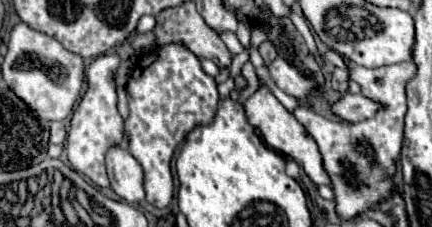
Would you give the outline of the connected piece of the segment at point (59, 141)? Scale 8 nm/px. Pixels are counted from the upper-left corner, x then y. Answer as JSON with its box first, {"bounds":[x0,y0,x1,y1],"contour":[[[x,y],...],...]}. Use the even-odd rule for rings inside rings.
{"bounds":[51,123,65,145],"contour":[[[51,123],[51,143],[55,145],[63,145],[65,143],[65,125],[63,123]]]}

